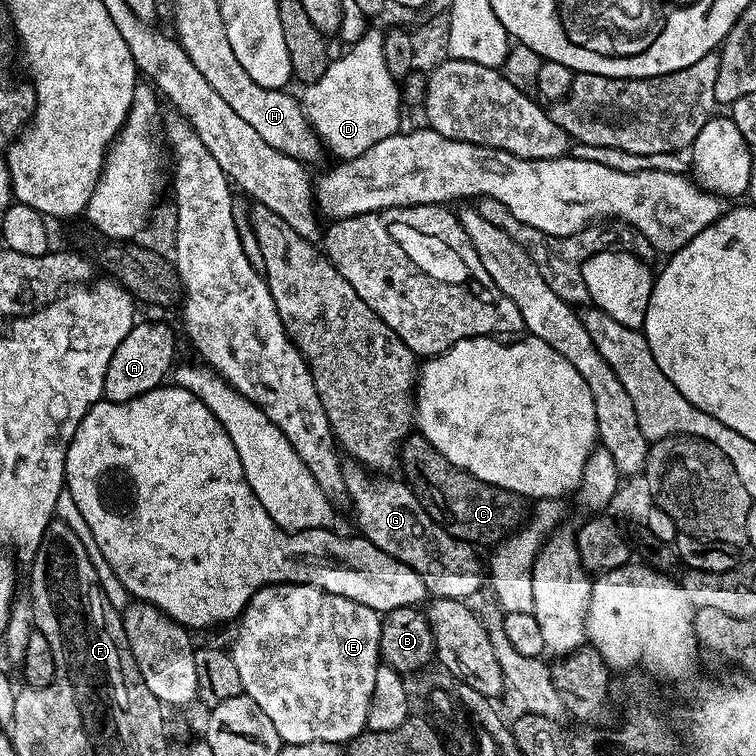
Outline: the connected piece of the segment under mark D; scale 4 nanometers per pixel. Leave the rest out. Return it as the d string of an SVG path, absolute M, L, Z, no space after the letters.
M369 27L356 44L347 49L345 56L337 60L335 57L329 63L322 78L303 89L304 117L320 137L321 145L341 161L358 158L376 142L401 131L401 87L397 77L386 70L386 58L382 58L383 41L384 32Z

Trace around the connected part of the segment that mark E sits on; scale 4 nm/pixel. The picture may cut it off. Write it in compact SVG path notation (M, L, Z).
M267 584L265 588L259 588L250 598L250 602L238 617L238 623L235 625L235 627L237 626L236 641L230 645L230 651L234 658L234 666L242 678L243 695L254 698L254 702L258 702L258 707L270 717L270 723L274 725L274 730L278 730L284 744L326 742L344 746L367 729L370 698L374 694L374 674L382 663L380 659L381 619L381 613L370 610L370 606L362 606L358 602L354 602L350 598L342 598L338 594L326 594L326 590L318 590L314 586L305 584Z

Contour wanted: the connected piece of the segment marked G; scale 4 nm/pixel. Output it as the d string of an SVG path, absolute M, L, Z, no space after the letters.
M348 466L344 469L346 490L348 491L348 499L350 501L350 507L352 506L352 512L356 515L356 524L358 527L359 535L363 536L365 540L369 540L374 546L378 546L378 550L386 550L386 554L390 554L390 558L398 558L398 562L406 562L406 566L410 566L410 570L414 570L421 578L426 582L429 593L433 597L441 596L442 598L450 598L451 600L467 601L468 596L472 596L480 587L485 587L486 584L486 568L480 565L480 560L476 557L477 549L473 545L468 544L464 540L456 540L449 534L447 527L441 524L440 521L434 519L429 512L418 502L418 498L408 487L407 483L403 479L397 478L397 480L388 480L392 478L385 478L380 474L369 475L363 467L360 466Z

